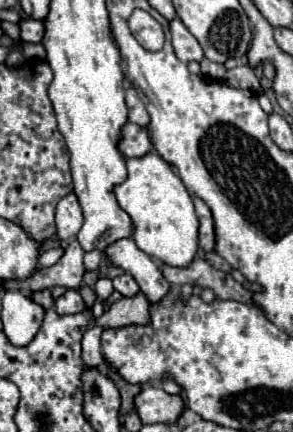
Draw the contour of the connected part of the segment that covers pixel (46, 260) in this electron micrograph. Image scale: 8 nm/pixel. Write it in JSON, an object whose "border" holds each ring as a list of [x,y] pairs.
{"border":[[[62,247],[48,249],[46,253],[40,255],[40,265],[42,265],[42,267],[50,267],[50,265],[54,265],[54,263],[60,259],[60,255],[64,255],[64,249],[62,249]]]}

